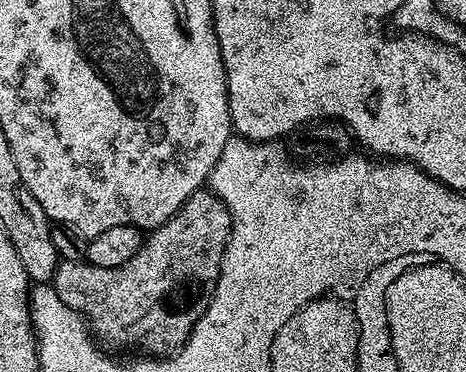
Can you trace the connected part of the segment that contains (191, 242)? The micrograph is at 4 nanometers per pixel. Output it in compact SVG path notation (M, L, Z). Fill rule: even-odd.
M209 188L193 192L179 211L165 224L150 231L143 239L143 246L133 256L133 260L121 264L121 268L97 268L88 262L60 261L55 269L53 285L57 296L65 300L73 312L80 314L96 339L104 347L136 346L136 351L147 356L174 354L187 343L197 320L205 312L215 291L215 281L219 278L223 249L227 247L227 237L231 235L231 213L222 200Z

